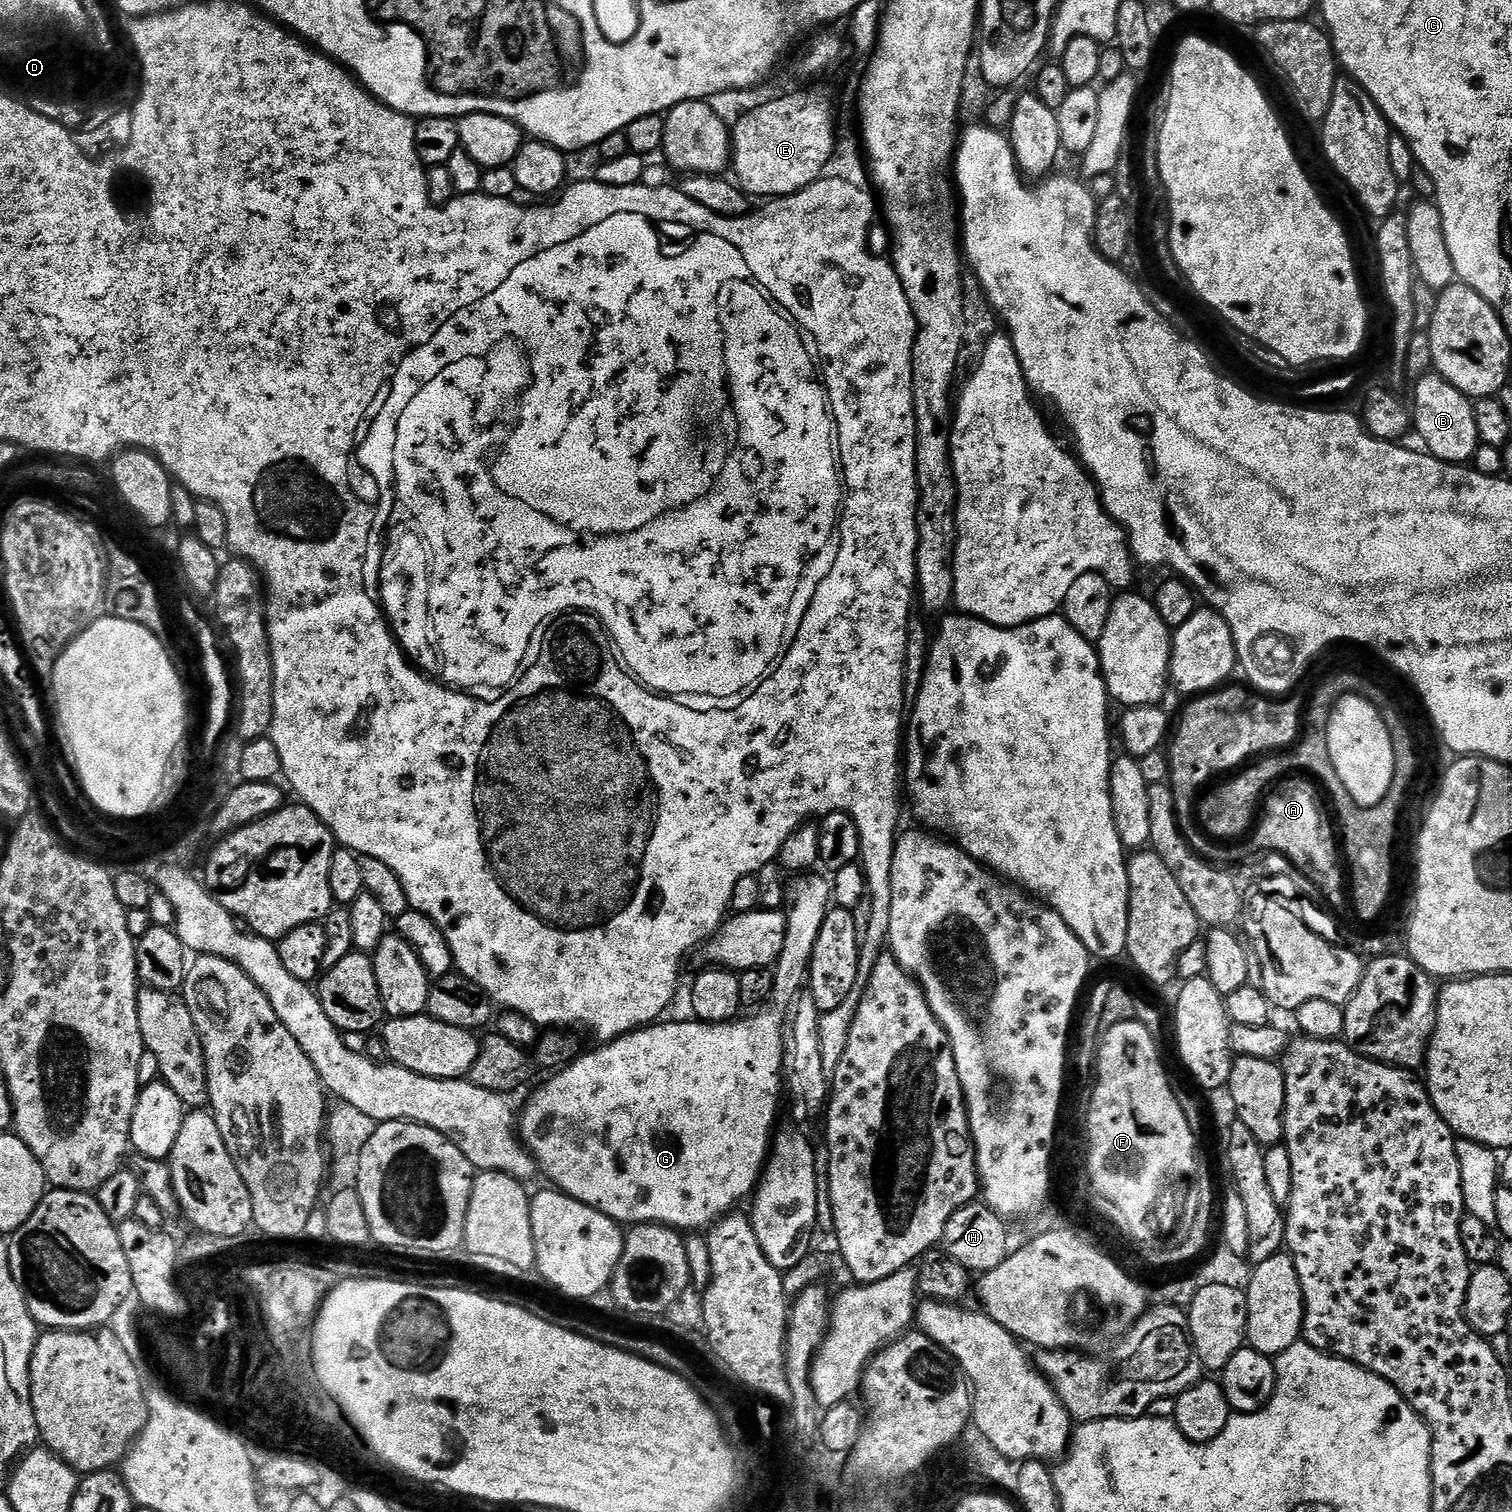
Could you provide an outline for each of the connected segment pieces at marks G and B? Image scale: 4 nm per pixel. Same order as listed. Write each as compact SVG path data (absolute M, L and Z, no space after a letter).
M782 988L772 992L767 1005L743 1018L727 1024L705 1024L703 1020L687 1018L681 1024L657 1022L651 1026L627 1032L617 1040L596 1046L593 1052L585 1051L571 1064L559 1069L532 1097L518 1116L518 1131L536 1159L539 1171L553 1180L555 1187L586 1206L598 1209L624 1226L634 1224L666 1224L677 1230L704 1230L737 1207L740 1199L751 1197L764 1170L770 1151L770 1141L777 1127L776 1115L780 1112L780 1095L786 1088L786 1021L790 1016L794 998Z
M1429 374L1419 377L1415 381L1416 389L1412 392L1410 399L1410 411L1414 421L1414 432L1420 435L1420 440L1428 455L1437 456L1440 460L1445 460L1451 464L1467 465L1476 452L1476 447L1481 444L1478 434L1478 425L1474 422L1473 401L1467 396L1463 396L1458 389L1446 378L1438 374Z

